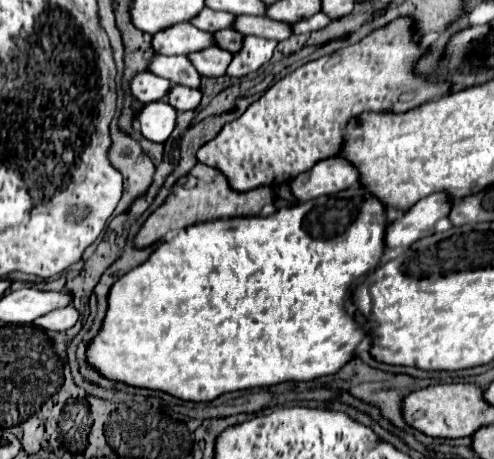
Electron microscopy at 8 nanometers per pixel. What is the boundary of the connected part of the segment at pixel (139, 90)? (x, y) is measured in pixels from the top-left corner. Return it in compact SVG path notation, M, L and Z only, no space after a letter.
M142 72L132 80L132 96L144 104L168 100L168 92L174 84L162 76L154 76L152 72Z

